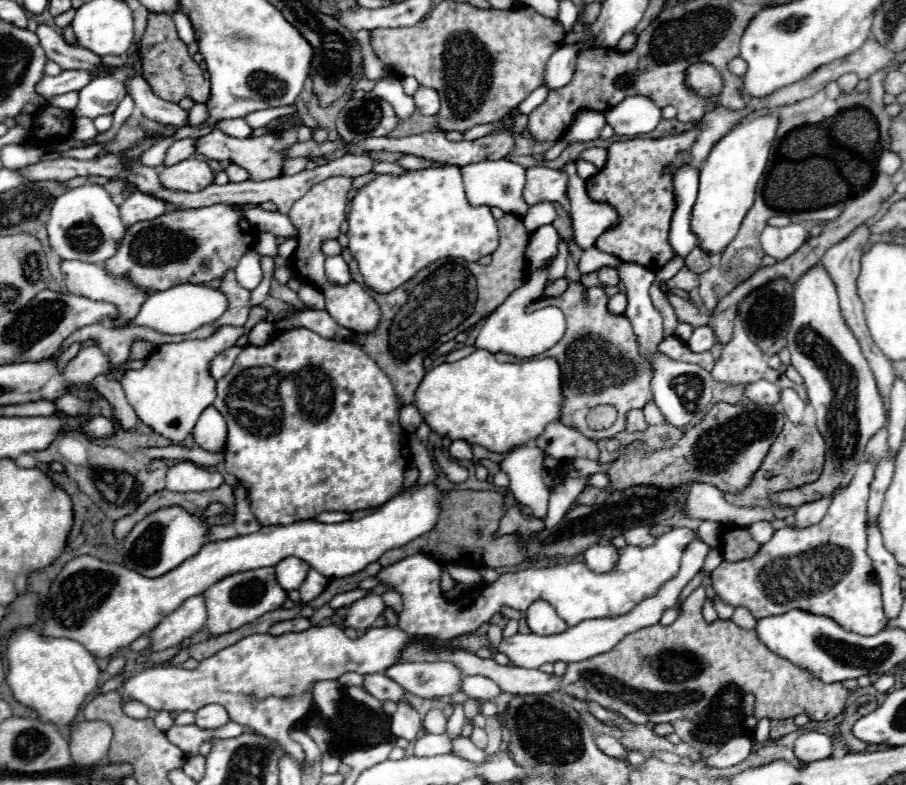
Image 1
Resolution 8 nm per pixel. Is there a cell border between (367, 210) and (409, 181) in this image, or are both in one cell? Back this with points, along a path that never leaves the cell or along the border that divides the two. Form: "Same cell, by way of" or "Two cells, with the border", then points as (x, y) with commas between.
Same cell, by way of (366, 214), (398, 206)

